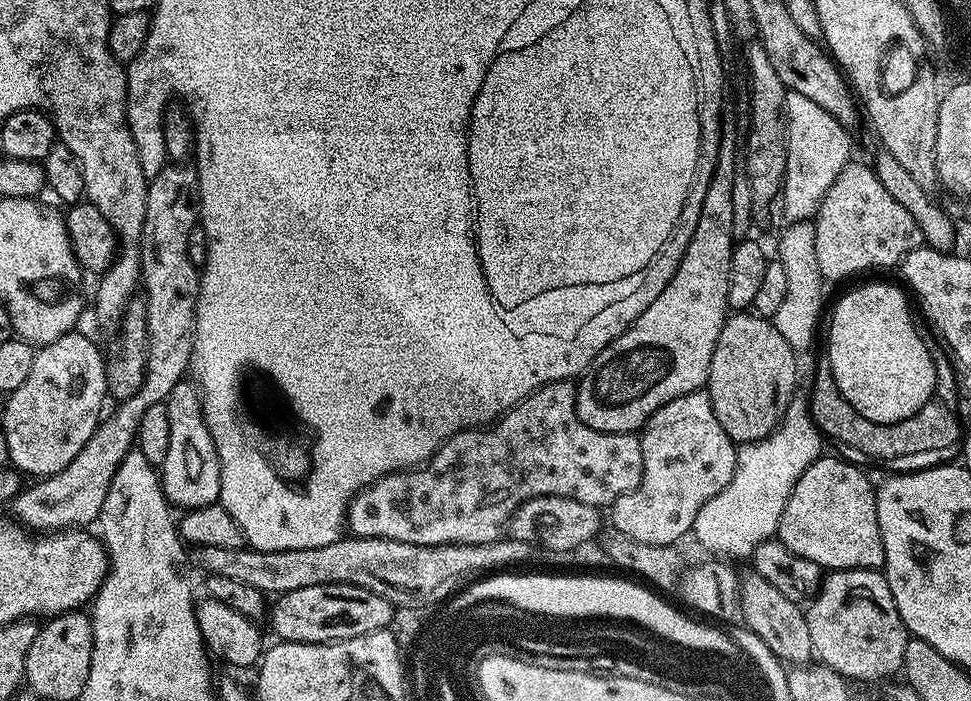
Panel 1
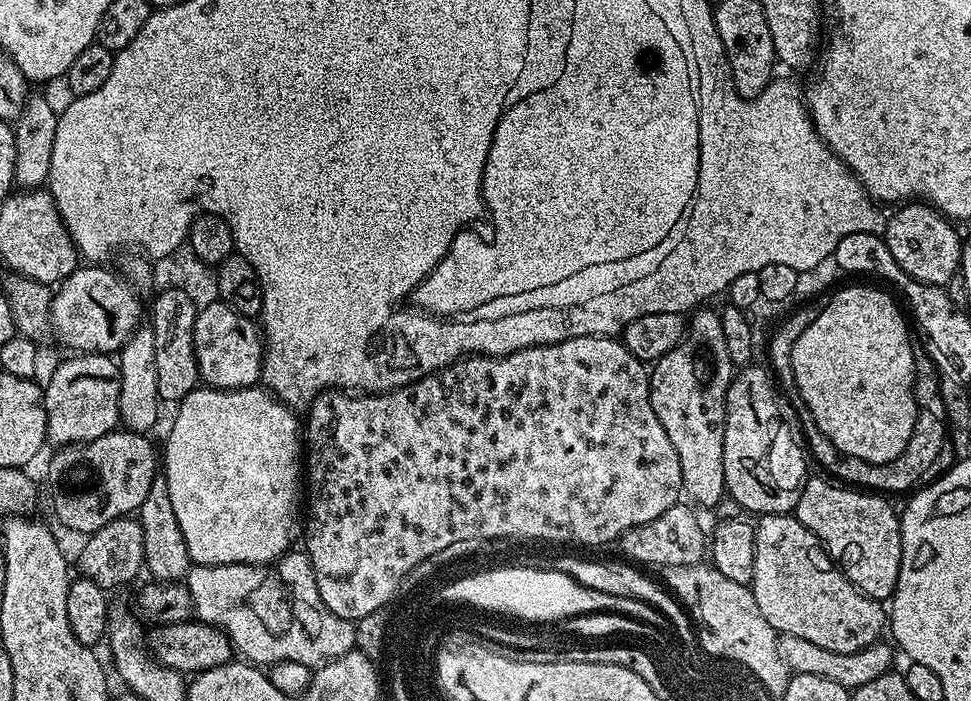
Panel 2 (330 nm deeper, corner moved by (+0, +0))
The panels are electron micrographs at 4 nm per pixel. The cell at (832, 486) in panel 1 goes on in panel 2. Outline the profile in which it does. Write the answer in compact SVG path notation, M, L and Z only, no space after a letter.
M809 475L800 492L798 515L802 526L816 533L844 577L863 596L890 598L896 589L896 569L902 562L897 509L888 508L887 499L879 495L820 476Z

